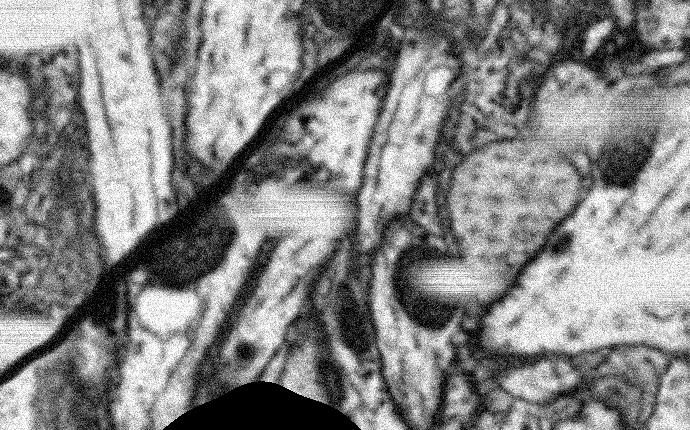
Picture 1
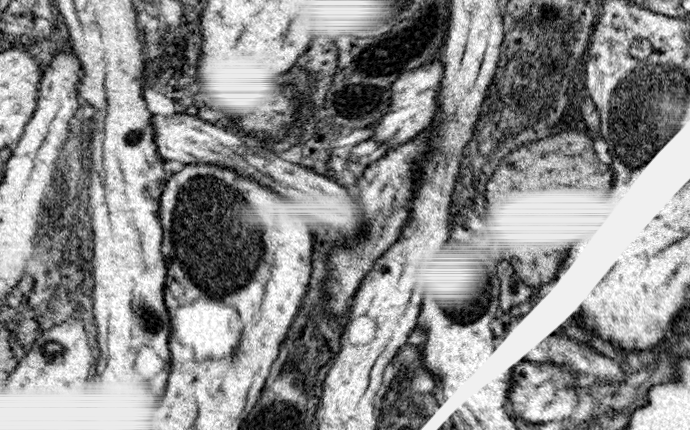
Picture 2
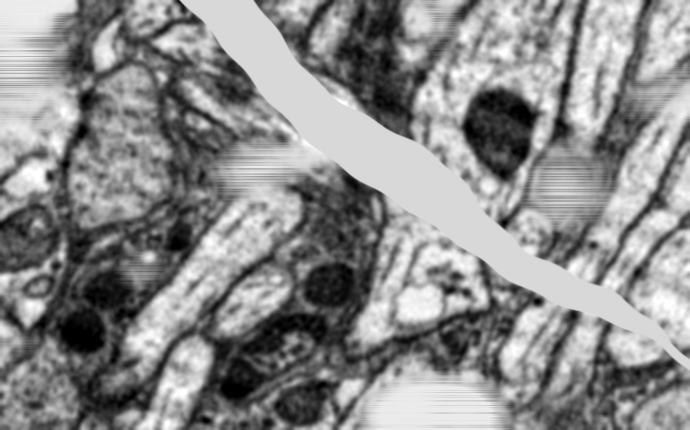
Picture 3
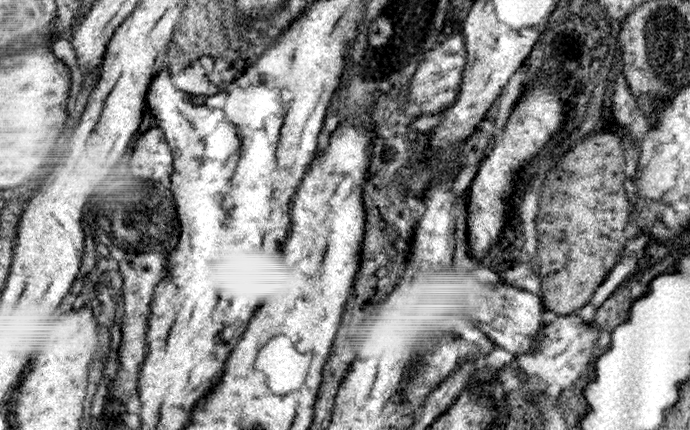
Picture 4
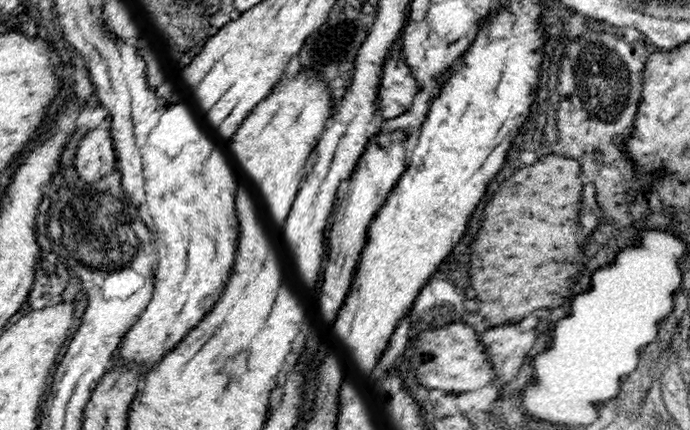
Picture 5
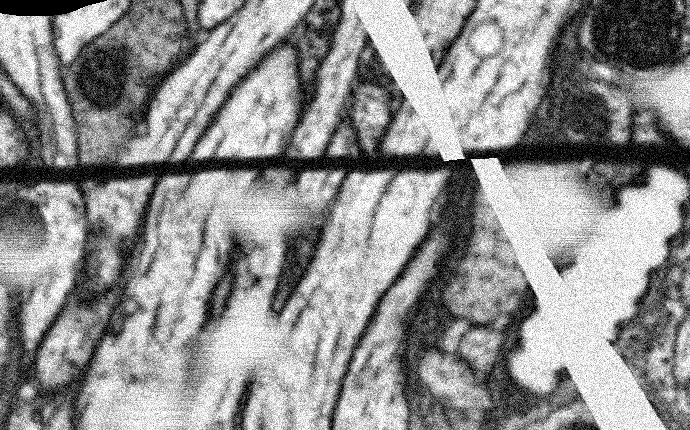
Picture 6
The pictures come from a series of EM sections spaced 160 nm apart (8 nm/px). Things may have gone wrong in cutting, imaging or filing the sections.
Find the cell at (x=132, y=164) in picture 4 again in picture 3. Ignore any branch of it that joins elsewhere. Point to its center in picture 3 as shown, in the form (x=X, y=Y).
(x=526, y=237)

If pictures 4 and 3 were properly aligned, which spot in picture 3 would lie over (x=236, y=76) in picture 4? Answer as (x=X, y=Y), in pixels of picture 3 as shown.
(x=428, y=340)

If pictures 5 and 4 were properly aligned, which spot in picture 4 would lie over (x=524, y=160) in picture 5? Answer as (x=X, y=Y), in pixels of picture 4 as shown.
(x=590, y=138)

